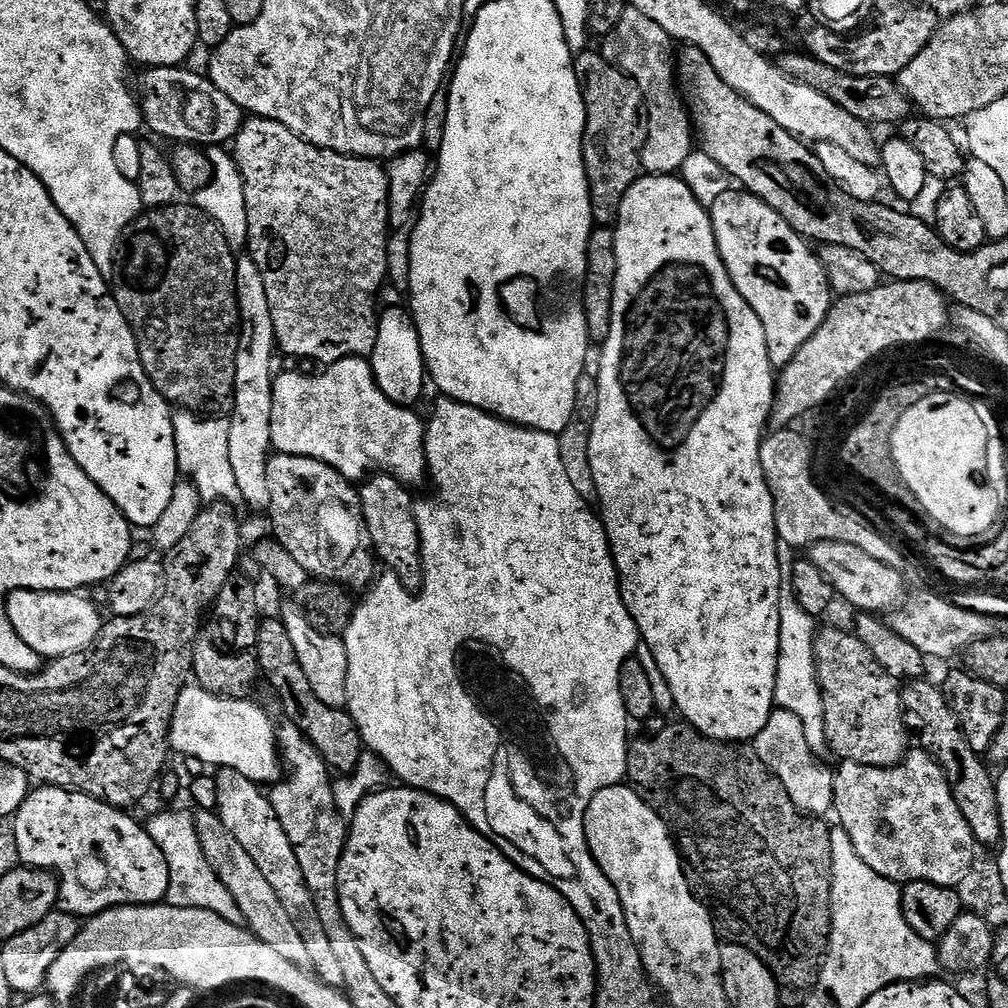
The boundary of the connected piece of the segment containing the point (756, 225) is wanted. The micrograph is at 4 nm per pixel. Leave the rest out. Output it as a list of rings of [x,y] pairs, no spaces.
[[[733,190],[718,197],[710,209],[712,229],[718,246],[718,254],[742,298],[758,314],[766,330],[766,350],[770,354],[773,369],[779,370],[791,362],[798,350],[822,326],[834,303],[834,293],[828,285],[828,275],[813,245],[799,236],[778,213],[766,206],[757,196],[743,190]]]

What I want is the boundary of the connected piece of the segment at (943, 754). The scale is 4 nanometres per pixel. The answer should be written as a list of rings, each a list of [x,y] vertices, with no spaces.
[[[921,678],[905,683],[900,697],[909,729],[914,733],[915,739],[916,736],[920,739],[919,747],[929,752],[938,762],[938,766],[942,766],[958,802],[958,810],[962,810],[962,818],[966,818],[977,845],[999,845],[1002,838],[1002,818],[993,773],[988,773],[989,765],[980,761],[983,760],[981,753],[975,752],[970,742],[966,742],[966,734],[954,710],[950,710],[943,691],[937,685],[935,688],[928,678]]]

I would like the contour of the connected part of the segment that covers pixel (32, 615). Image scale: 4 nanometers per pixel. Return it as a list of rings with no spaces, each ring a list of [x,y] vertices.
[[[18,590],[8,598],[8,620],[18,638],[42,658],[78,654],[98,638],[102,627],[100,612],[80,592],[35,592]]]

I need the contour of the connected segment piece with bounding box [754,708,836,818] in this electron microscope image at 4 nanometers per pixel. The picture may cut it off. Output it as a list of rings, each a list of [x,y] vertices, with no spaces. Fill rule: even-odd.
[[[776,708],[770,714],[770,722],[766,722],[762,734],[758,734],[754,741],[756,756],[766,762],[766,766],[786,786],[786,794],[794,802],[794,806],[801,812],[817,818],[824,818],[834,808],[834,782],[836,777],[833,769],[827,768],[820,761],[821,757],[806,740],[806,730],[802,730],[802,722],[798,717],[790,714],[790,710]]]

